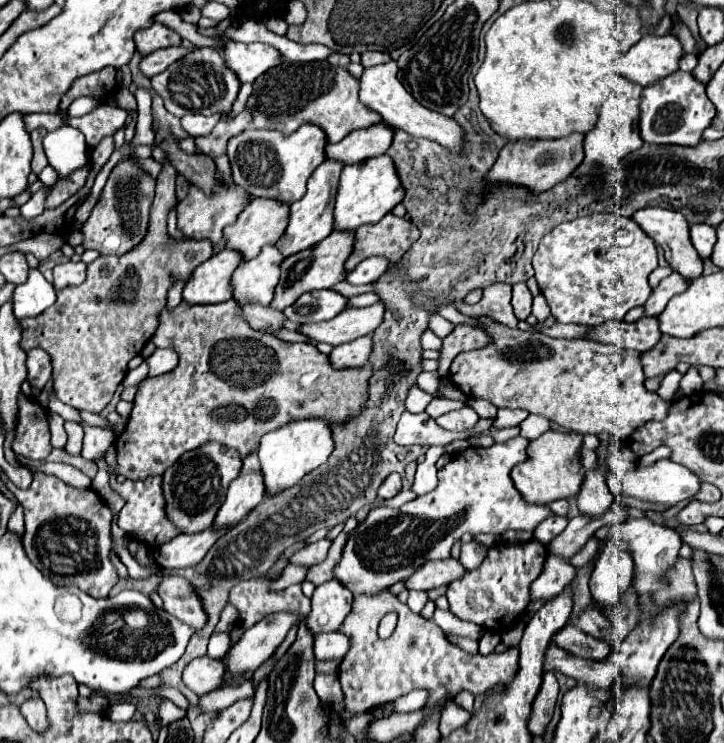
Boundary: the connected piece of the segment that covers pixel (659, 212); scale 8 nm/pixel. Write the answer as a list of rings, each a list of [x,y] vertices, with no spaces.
[[[649,206],[637,210],[633,220],[643,228],[647,236],[655,240],[655,244],[665,250],[665,258],[675,272],[687,280],[701,276],[703,260],[695,252],[689,240],[689,224],[683,220],[683,216],[679,216],[679,212]]]

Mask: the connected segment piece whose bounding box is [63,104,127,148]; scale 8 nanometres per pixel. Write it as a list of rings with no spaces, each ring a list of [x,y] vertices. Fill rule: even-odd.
[[[101,104],[91,114],[85,114],[81,118],[65,116],[63,120],[67,124],[71,124],[73,128],[81,130],[85,134],[87,146],[95,148],[95,144],[99,144],[99,140],[103,140],[103,136],[113,136],[119,128],[123,128],[127,114],[123,114],[121,108],[111,108],[107,104]]]

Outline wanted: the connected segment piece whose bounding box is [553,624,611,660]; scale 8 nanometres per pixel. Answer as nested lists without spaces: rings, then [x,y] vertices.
[[[567,624],[559,632],[555,632],[553,644],[557,644],[559,648],[567,650],[573,656],[593,658],[593,660],[605,660],[609,656],[609,650],[611,650],[605,640],[587,636],[585,632],[581,632],[579,628],[575,628],[571,624]]]

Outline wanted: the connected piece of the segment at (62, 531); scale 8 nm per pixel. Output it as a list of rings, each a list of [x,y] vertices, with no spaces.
[[[35,472],[33,474],[33,484],[27,490],[17,488],[7,480],[9,490],[17,496],[17,500],[25,508],[25,534],[23,534],[23,544],[29,560],[47,576],[53,584],[57,586],[77,586],[79,590],[91,594],[93,598],[105,598],[109,596],[109,590],[117,584],[119,576],[109,560],[109,550],[111,550],[111,520],[113,514],[105,500],[93,492],[93,490],[77,490],[57,476],[45,474],[45,472]]]

